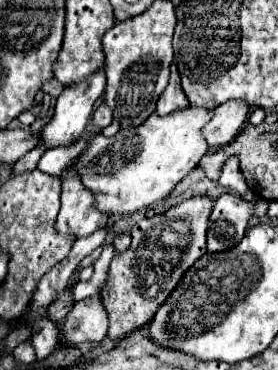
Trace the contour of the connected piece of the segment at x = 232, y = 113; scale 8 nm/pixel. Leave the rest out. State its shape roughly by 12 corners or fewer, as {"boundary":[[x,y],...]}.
{"boundary":[[228,101],[212,111],[202,137],[220,149],[246,123],[250,107]]}

